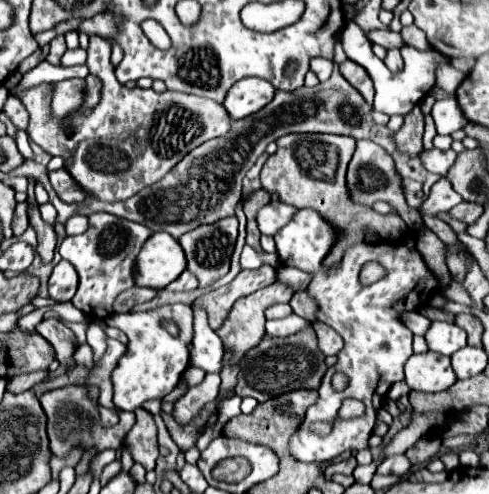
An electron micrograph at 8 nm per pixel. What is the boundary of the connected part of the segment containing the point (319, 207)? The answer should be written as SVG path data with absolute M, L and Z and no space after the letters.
M309 133L309 135L285 135L277 139L277 151L269 155L261 169L261 185L269 193L277 193L281 201L291 203L297 209L313 209L321 217L325 217L327 223L331 223L339 237L335 245L331 247L329 255L323 261L323 267L331 267L343 259L343 253L353 243L363 241L365 229L377 231L385 241L399 241L407 225L403 219L393 215L381 215L369 207L355 205L349 201L347 187L345 187L345 171L355 151L355 139L345 135L321 135L321 133Z

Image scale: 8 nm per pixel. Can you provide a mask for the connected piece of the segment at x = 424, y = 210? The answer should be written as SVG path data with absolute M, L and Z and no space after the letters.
M441 177L433 187L429 197L421 205L421 215L423 217L435 217L439 211L449 211L457 203L461 203L461 195L455 193L447 177Z

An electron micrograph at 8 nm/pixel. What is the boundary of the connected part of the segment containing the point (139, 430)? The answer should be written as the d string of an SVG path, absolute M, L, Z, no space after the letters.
M145 409L135 411L135 425L127 433L129 451L135 463L141 463L147 471L155 469L155 461L159 457L157 445L157 429L153 417Z

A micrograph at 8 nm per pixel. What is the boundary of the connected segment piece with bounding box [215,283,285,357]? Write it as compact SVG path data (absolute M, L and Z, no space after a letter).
M277 283L235 301L225 323L215 331L225 343L225 349L231 349L237 357L241 357L255 347L265 335L265 309L281 303L283 299L283 285Z

